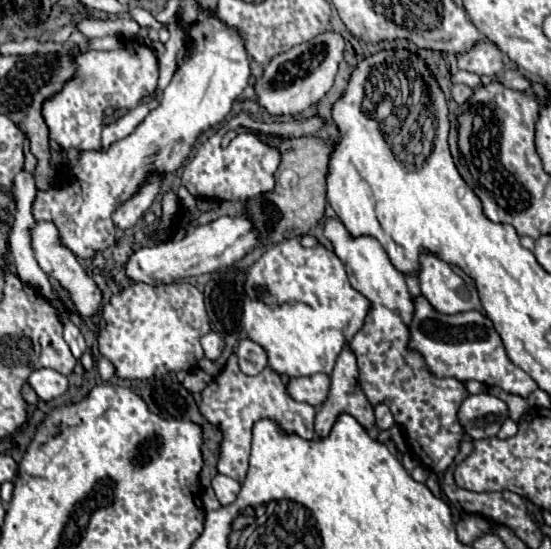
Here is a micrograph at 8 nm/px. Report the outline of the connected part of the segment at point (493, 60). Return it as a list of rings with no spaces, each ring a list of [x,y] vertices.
[[[482,38],[468,52],[458,56],[458,68],[474,72],[478,76],[488,74],[494,78],[504,68],[504,52],[490,40]]]

